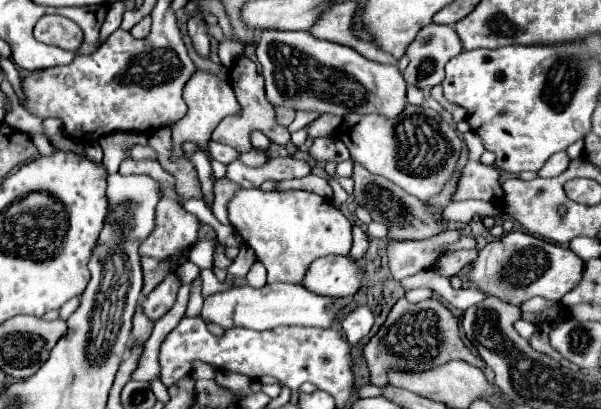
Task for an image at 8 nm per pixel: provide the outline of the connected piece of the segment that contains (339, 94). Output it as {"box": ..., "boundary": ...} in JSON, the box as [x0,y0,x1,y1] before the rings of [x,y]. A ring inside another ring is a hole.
{"box":[255,30,407,116],"boundary":[[[261,30],[255,42],[265,78],[265,92],[273,106],[335,116],[345,116],[349,112],[397,116],[405,108],[407,84],[397,66],[371,62],[353,48],[319,40],[311,36],[311,32]]]}

